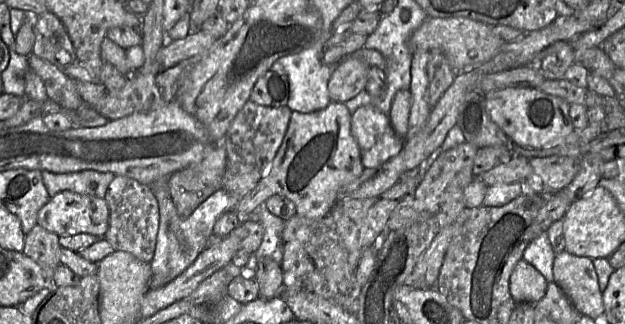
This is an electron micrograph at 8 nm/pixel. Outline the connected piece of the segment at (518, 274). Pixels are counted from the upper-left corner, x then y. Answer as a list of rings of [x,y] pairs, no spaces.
[[[523,258],[515,265],[510,279],[510,293],[516,304],[536,304],[547,290],[545,277]]]

